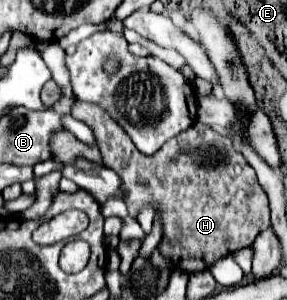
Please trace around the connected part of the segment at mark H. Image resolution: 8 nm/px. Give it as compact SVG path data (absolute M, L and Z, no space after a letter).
M76 100L72 106L72 114L74 118L86 122L94 130L98 148L104 158L104 166L112 168L122 178L132 216L136 218L138 208L146 202L162 212L164 238L160 242L160 248L172 260L174 268L180 268L184 272L206 270L216 258L232 254L244 246L252 246L256 236L270 226L268 196L260 188L250 164L244 160L244 156L238 150L234 150L232 142L224 134L218 134L206 124L196 122L178 138L168 140L156 154L146 156L138 152L130 136L112 118L108 118L108 112L102 112L100 106Z

